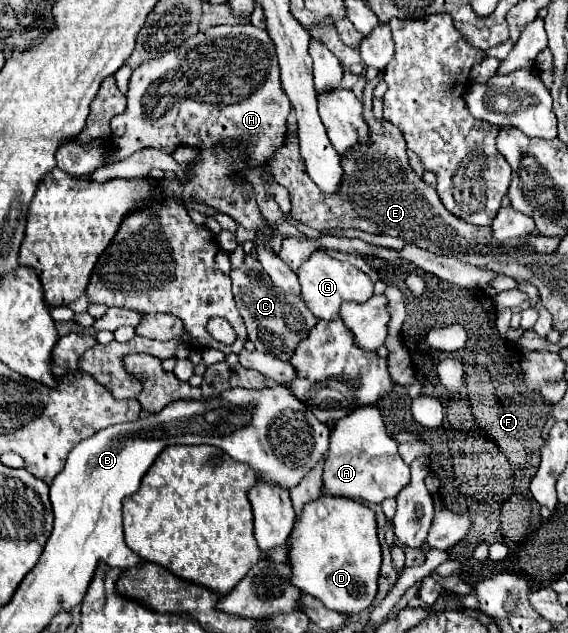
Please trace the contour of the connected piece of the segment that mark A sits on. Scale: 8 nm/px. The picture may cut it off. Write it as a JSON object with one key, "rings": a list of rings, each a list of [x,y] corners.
{"rings":[[[360,407],[334,423],[330,437],[330,451],[324,461],[324,487],[322,487],[324,495],[382,503],[386,497],[396,497],[398,491],[404,487],[404,483],[408,483],[408,465],[398,455],[398,443],[388,437],[382,415],[378,413],[376,407]]]}

